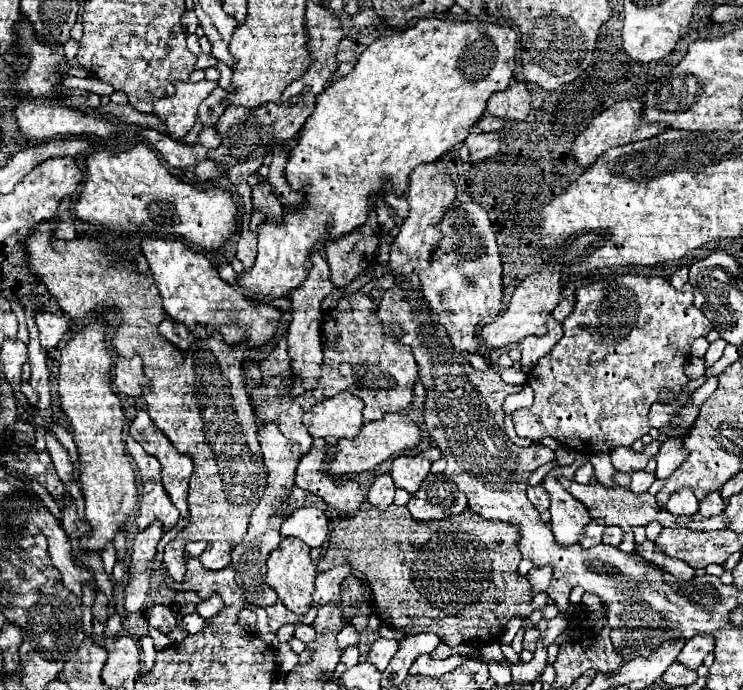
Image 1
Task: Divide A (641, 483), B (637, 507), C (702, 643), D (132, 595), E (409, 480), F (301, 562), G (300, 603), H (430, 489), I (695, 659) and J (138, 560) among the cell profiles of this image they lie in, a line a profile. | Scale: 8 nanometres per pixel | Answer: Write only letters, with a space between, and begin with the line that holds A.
A
B
C I
D J
E
F G
H

